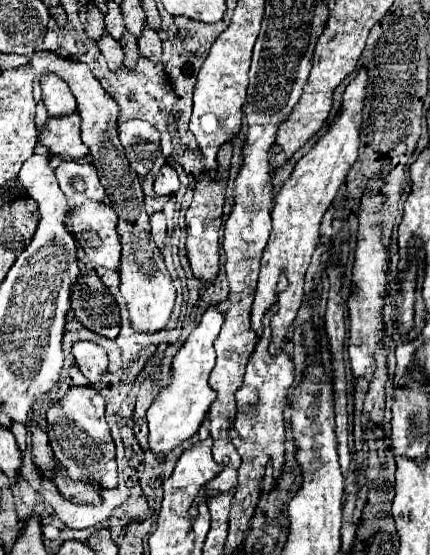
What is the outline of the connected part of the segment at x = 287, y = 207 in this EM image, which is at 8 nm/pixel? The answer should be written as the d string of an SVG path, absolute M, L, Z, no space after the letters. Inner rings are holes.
M360 69L358 77L350 81L350 85L344 91L344 101L342 101L342 111L338 121L330 127L330 131L316 143L310 153L306 153L294 167L294 173L290 179L284 183L280 189L274 209L272 209L272 233L270 241L264 249L262 255L262 267L260 267L260 279L258 279L258 289L252 305L252 329L256 337L260 339L264 333L262 317L272 305L278 305L278 311L272 315L272 343L270 343L270 353L278 353L278 349L284 345L284 337L288 327L292 325L294 317L298 313L298 307L304 297L304 275L306 269L312 261L312 253L318 247L320 241L320 221L324 213L328 211L330 203L336 197L338 187L344 183L348 169L354 165L358 157L358 145L360 145L360 121L362 121L362 105L366 97L366 85L368 85L368 75L366 69ZM280 273L286 275L288 287L278 293L278 277Z

